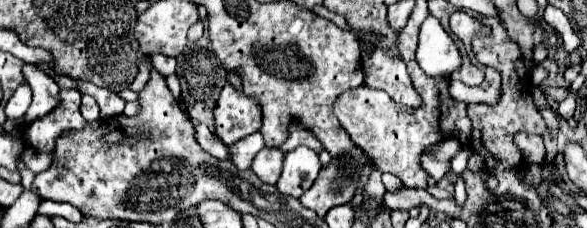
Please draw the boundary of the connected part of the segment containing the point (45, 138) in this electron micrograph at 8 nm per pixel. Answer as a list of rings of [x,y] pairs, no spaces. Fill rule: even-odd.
[[[61,89],[61,105],[43,119],[37,119],[31,127],[25,129],[29,145],[43,153],[53,151],[55,137],[61,137],[65,131],[79,131],[85,127],[85,119],[79,113],[79,93]]]

